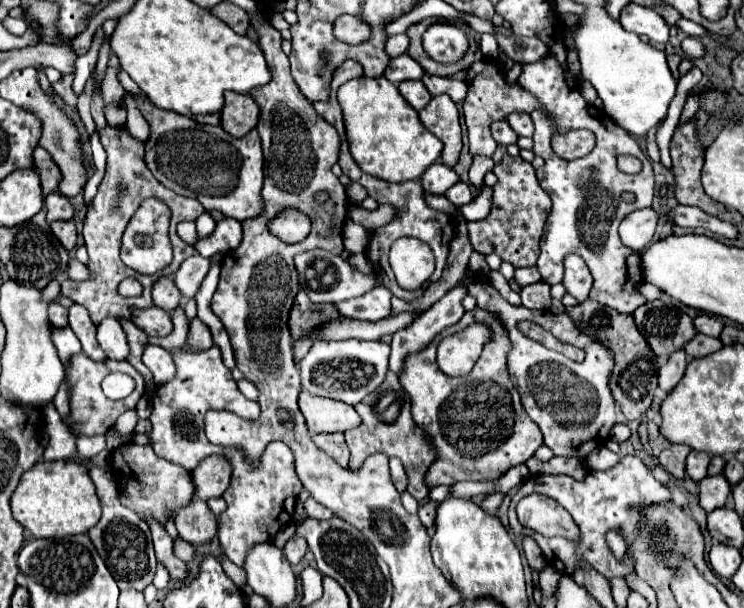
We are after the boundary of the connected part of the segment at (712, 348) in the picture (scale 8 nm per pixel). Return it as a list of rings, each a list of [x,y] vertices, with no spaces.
[[[697,334],[687,346],[685,346],[685,352],[693,358],[703,358],[703,356],[709,356],[717,350],[721,350],[723,344],[719,338],[713,338],[713,336],[705,336],[705,334]]]

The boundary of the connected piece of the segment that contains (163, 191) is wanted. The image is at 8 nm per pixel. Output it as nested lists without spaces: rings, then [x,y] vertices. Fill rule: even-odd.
[[[107,126],[105,130],[99,132],[101,136],[101,144],[107,152],[107,170],[105,170],[105,178],[101,180],[99,184],[99,192],[93,200],[93,204],[87,208],[87,216],[85,216],[85,226],[83,226],[83,238],[85,238],[85,246],[87,246],[87,252],[89,252],[89,268],[93,272],[93,278],[87,280],[87,282],[75,282],[75,280],[67,280],[61,284],[61,294],[71,298],[73,302],[85,306],[91,314],[91,320],[95,324],[99,324],[103,318],[107,316],[113,316],[113,318],[125,318],[129,320],[131,312],[129,308],[131,306],[137,306],[137,308],[145,308],[145,306],[153,306],[151,302],[151,286],[153,286],[153,280],[159,278],[159,274],[163,276],[171,276],[177,266],[181,264],[181,260],[189,258],[195,250],[179,238],[179,234],[175,232],[175,226],[177,222],[181,220],[195,220],[199,214],[203,214],[205,210],[201,208],[201,204],[193,198],[187,198],[187,196],[179,196],[175,194],[173,190],[161,186],[153,174],[149,172],[149,168],[145,166],[143,162],[143,144],[137,142],[135,138],[129,136],[129,132],[125,130],[125,126],[121,128],[111,128]],[[145,198],[161,198],[165,200],[165,204],[169,206],[171,210],[171,226],[169,226],[169,238],[171,238],[171,244],[173,244],[173,262],[161,270],[159,274],[151,274],[151,276],[145,276],[145,274],[137,274],[133,272],[133,268],[121,264],[121,258],[119,258],[119,250],[121,250],[121,236],[131,220],[131,214],[137,212],[137,208],[141,206],[141,202]],[[125,278],[137,278],[143,286],[143,294],[141,296],[135,296],[135,298],[125,298],[117,292],[117,286],[121,280]]]

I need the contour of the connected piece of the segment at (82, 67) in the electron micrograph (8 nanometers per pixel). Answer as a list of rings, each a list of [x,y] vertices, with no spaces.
[[[99,26],[99,28],[97,28],[97,32],[95,32],[95,36],[93,36],[93,42],[91,42],[89,52],[87,52],[87,54],[83,54],[83,56],[79,56],[79,58],[77,58],[77,64],[75,64],[75,66],[77,66],[77,70],[75,70],[73,90],[75,90],[77,94],[83,90],[85,82],[89,80],[91,70],[95,68],[97,54],[99,54],[99,50],[101,50],[101,46],[103,46],[103,42],[105,42],[105,30],[103,30],[103,26]]]

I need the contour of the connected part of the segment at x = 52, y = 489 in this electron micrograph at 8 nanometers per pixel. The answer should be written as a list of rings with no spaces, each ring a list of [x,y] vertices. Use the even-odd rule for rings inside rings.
[[[55,460],[37,462],[25,476],[11,498],[13,518],[27,528],[35,538],[63,538],[87,534],[101,518],[101,504],[87,468],[75,462]]]

